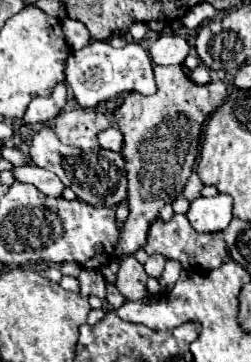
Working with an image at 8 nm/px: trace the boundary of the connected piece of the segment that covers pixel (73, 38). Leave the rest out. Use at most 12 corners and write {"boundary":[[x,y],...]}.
{"boundary":[[74,19],[62,21],[66,43],[82,49],[90,43],[86,25]]}

